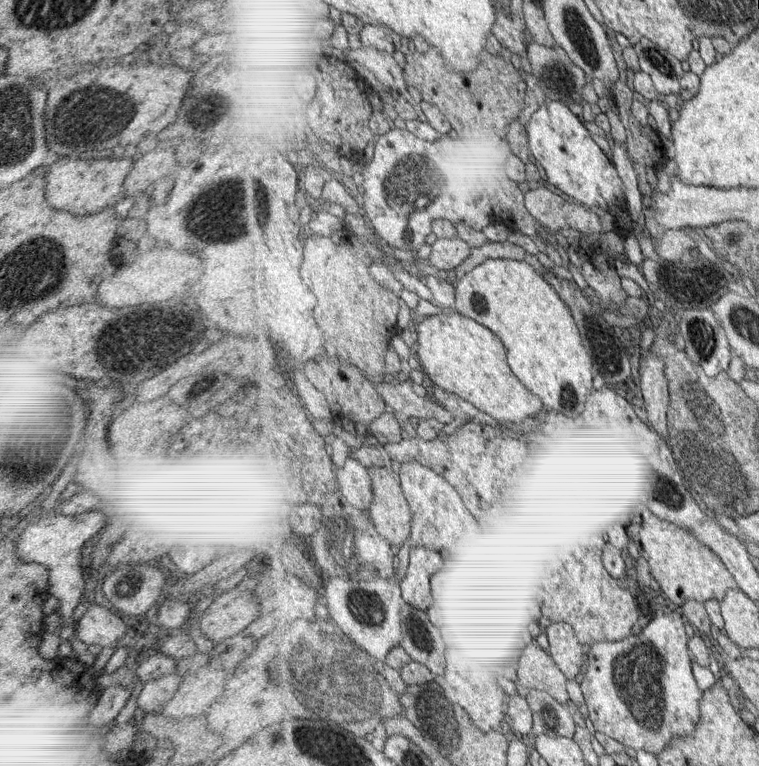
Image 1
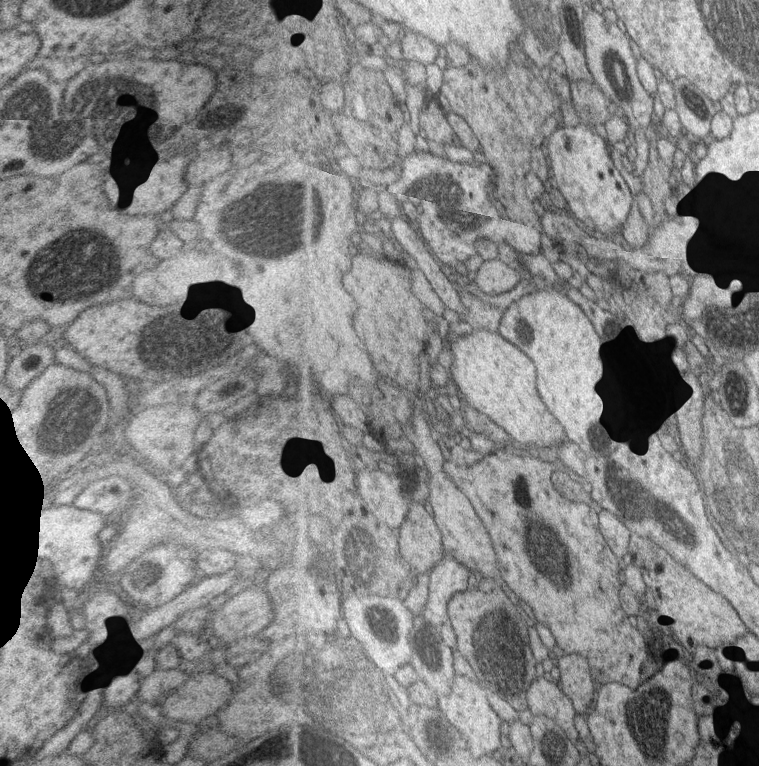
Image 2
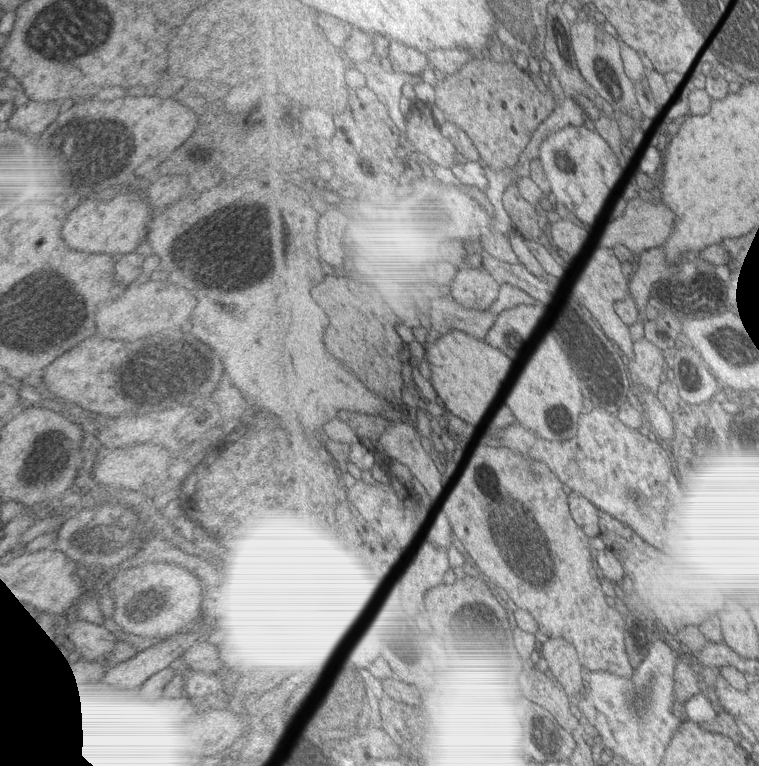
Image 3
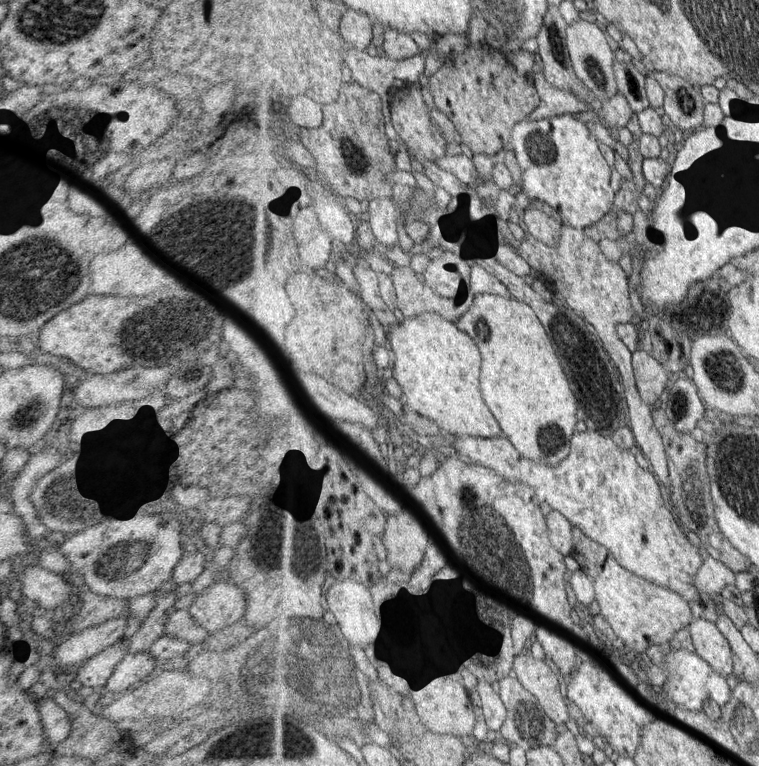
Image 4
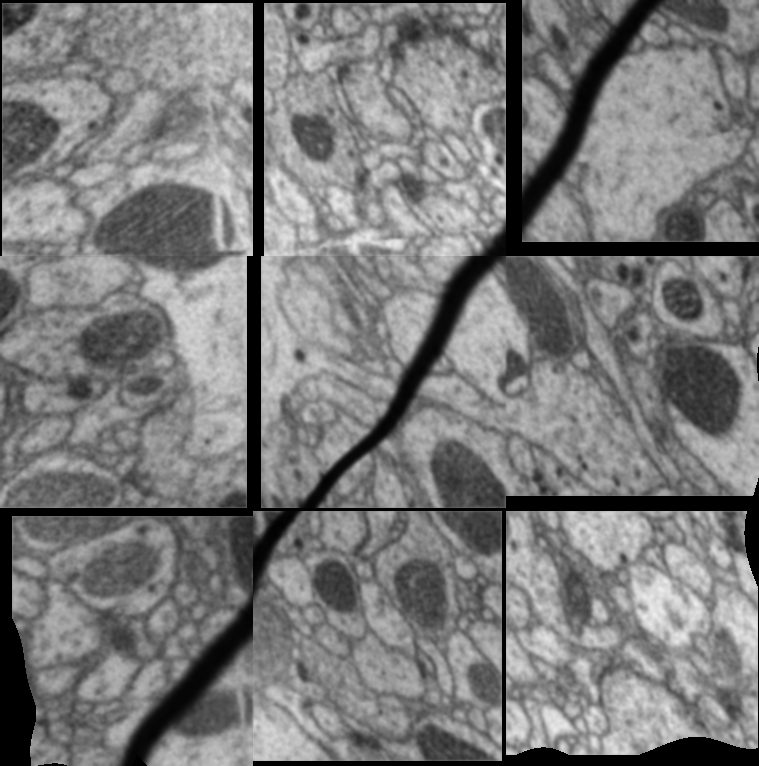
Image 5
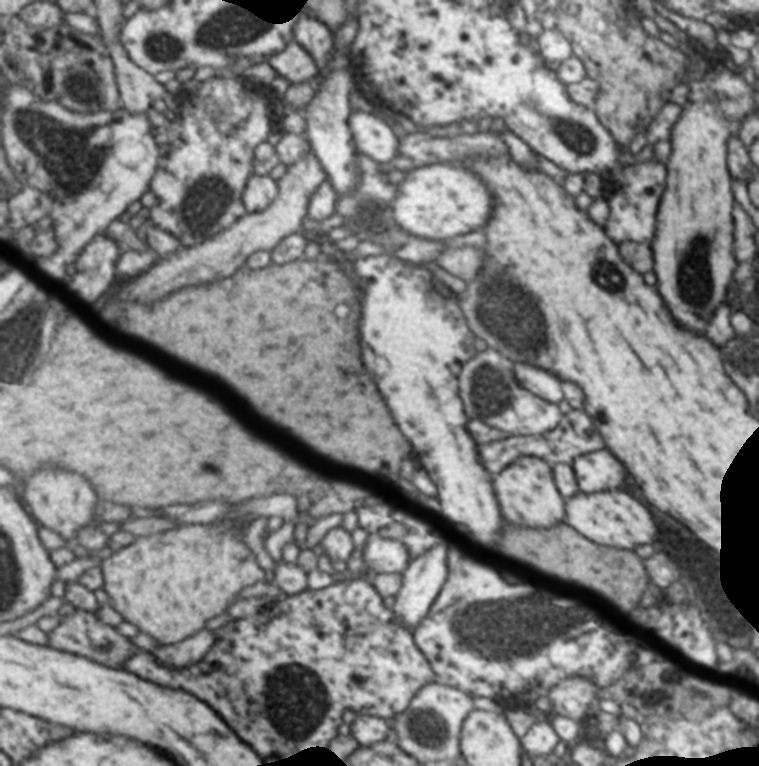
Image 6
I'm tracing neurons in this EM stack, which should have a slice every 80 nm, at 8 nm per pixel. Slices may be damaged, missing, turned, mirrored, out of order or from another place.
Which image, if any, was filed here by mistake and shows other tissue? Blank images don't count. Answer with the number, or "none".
6

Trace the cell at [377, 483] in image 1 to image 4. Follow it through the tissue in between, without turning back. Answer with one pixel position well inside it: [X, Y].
[404, 536]

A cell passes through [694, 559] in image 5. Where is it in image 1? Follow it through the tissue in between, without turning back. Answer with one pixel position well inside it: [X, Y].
[743, 623]

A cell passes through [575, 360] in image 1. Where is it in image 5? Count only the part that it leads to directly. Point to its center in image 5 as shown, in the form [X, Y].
[474, 319]

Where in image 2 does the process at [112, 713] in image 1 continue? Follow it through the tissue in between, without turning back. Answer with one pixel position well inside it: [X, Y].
[124, 687]

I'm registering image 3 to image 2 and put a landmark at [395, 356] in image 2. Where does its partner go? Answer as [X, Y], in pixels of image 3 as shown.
[380, 372]

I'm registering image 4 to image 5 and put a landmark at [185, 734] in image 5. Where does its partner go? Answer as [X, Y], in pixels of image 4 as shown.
[218, 760]

